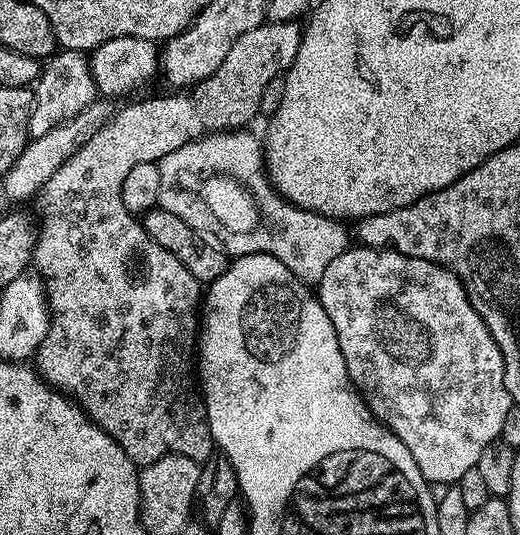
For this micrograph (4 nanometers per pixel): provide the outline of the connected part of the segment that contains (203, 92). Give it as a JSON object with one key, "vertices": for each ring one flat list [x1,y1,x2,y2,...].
{"vertices":[[289,21,288,23,263,23,252,31,244,31,244,35,240,35,240,39,236,39,236,43,232,43,228,55,224,55,224,63,220,63,220,67,216,67,216,71,211,77,198,82,193,90,194,97,189,97,186,94,189,92,186,91,174,91,171,92,174,93,171,97,152,97,148,101,136,101,132,105,124,106,115,117,113,114,98,132,93,133,36,194,36,202,38,201,36,217,40,224,38,225,38,239,34,243,32,265,33,268,39,269,35,270,45,284,52,316,50,330,44,343,34,354,33,364,36,366,38,376,47,381,51,389,72,395,73,400,78,402,90,420,97,423,109,437,116,439,116,443,120,443,120,447,124,447,124,455,128,455,128,459,132,459,135,467,156,463,161,457,170,454,187,456,188,459,204,463,215,452,216,446,214,435,208,427,206,405,202,402,202,394,196,384,194,352,200,336,200,283,194,278,192,271,188,271,188,267,184,267,184,263,180,263,180,259,176,259,176,255,172,255,170,251,164,251,164,247,160,247,160,243,156,243,156,239,152,239,148,235,148,231,144,231,142,225,136,220,135,214,130,213,128,207,124,207,122,184,124,179,128,179,128,171,132,171,132,167,136,167,139,163,156,163,164,155,168,155,172,151,180,151,180,147,193,141,199,141,201,137,211,133,245,130,249,126,246,124,254,116,259,116,262,100,268,95,268,90,271,88,269,85,273,83,274,76,277,73,278,76,285,74,286,70,292,67,292,63,296,59,296,51,300,51,302,30,303,26,298,21]]}

